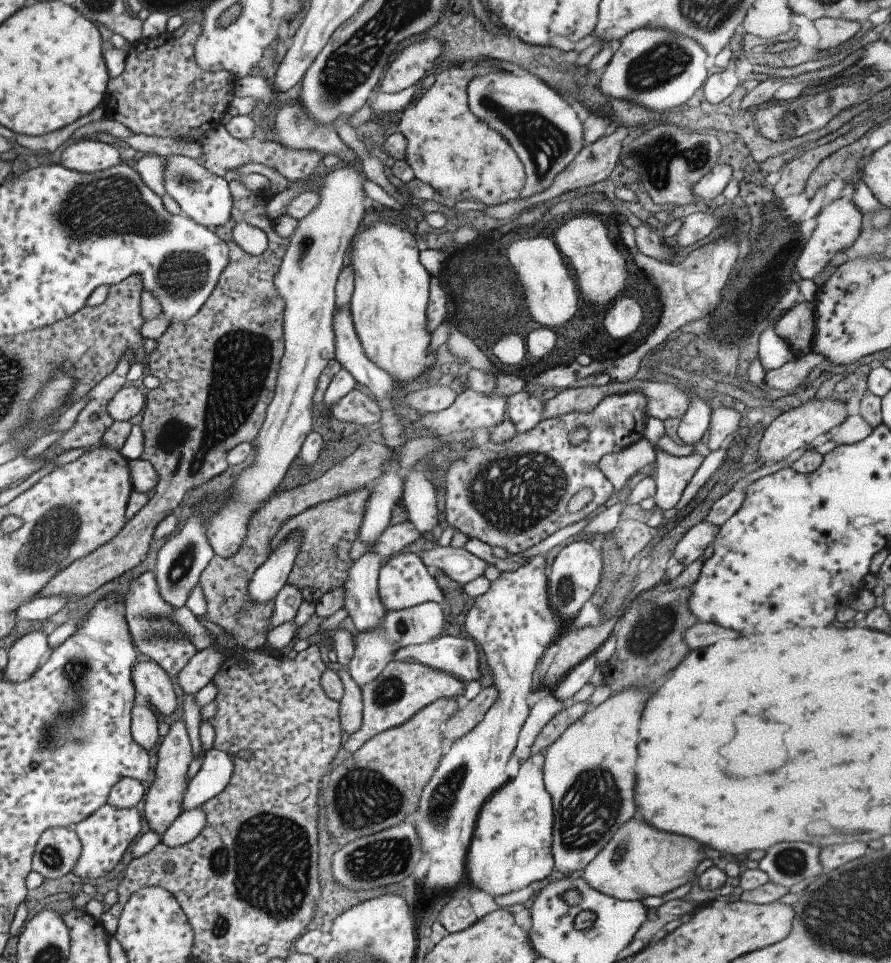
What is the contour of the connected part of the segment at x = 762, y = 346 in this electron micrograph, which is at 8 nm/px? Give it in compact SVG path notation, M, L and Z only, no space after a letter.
M775 323L761 334L758 350L758 357L766 371L779 369L796 358L793 348L776 334Z

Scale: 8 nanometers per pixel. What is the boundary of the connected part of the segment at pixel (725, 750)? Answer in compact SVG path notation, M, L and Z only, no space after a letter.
M736 718L736 734L732 742L722 746L718 752L728 760L726 772L732 776L764 776L788 762L784 746L786 724L772 724L766 718Z

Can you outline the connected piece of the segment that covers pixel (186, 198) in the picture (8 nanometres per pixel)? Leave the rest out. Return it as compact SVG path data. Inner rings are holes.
M170 155L165 170L165 192L180 205L182 214L206 228L220 228L231 219L233 196L224 177L206 170L196 159L183 155Z

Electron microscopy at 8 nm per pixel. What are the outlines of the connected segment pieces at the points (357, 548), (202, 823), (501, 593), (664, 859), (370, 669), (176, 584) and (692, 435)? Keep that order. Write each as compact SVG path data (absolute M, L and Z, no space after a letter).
M411 521L400 522L388 526L373 544L355 540L350 548L350 559L359 559L367 553L380 556L395 555L402 552L403 548L419 539L422 535L416 530Z
M202 807L184 811L165 832L163 843L169 847L179 847L192 842L206 826L207 816Z
M545 555L530 557L522 568L505 573L501 572L498 580L491 582L491 588L484 595L476 597L476 602L466 615L464 626L470 638L484 651L492 676L494 686L498 689L498 698L486 711L484 718L470 732L448 745L439 760L438 768L422 791L418 806L418 818L414 820L416 834L420 838L422 850L430 856L430 868L424 878L424 894L442 892L442 899L454 894L444 894L444 890L456 892L461 885L469 882L466 876L466 852L472 842L474 826L483 804L502 786L506 784L508 775L504 771L510 756L517 745L520 729L529 715L526 694L532 690L532 673L544 650L559 639L562 618L556 614L548 600L548 569Z
M630 818L628 824L622 824L620 828L611 836L610 842L590 861L590 864L584 869L582 878L596 890L605 895L627 900L642 901L648 896L664 896L671 890L695 880L694 870L700 862L706 859L702 844L694 842L692 838L686 836L678 836L678 834L670 834L670 832L662 832L654 826L646 826L644 820L638 818Z
M426 601L401 611L385 610L385 617L374 629L364 633L358 631L355 636L355 653L347 666L352 680L362 688L383 671L383 668L393 660L394 653L400 647L421 645L438 638L445 626L444 615L441 606L434 601Z
M192 506L192 508L194 515L175 538L166 541L156 556L155 579L159 593L162 600L165 600L172 608L182 608L186 604L190 592L199 583L203 571L210 567L212 557L215 555L205 535L205 524L208 519L201 517L196 510L197 507Z
M693 396L686 414L681 418L677 433L686 445L694 445L702 440L709 428L711 417L709 404L700 397Z

